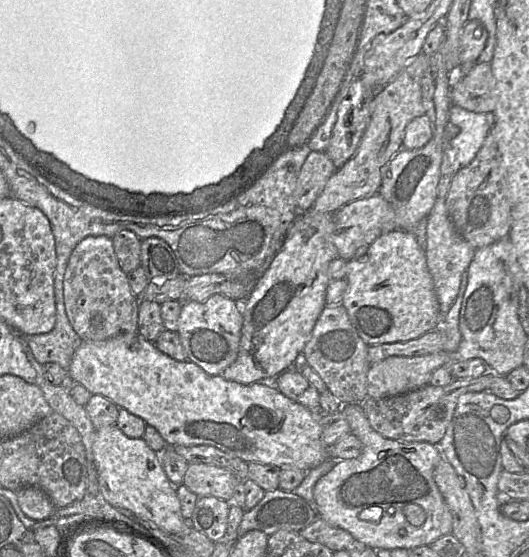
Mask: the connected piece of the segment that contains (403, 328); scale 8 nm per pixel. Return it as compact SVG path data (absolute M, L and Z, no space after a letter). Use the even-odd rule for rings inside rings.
M396 229L379 236L369 245L364 255L360 256L359 258L353 258L347 261L346 278L348 285L341 304L346 308L349 319L357 333L368 346L408 341L420 337L421 335L441 326L442 314L440 312L439 302L434 289L433 279L427 266L425 249L418 244L414 232L407 232L401 229Z

